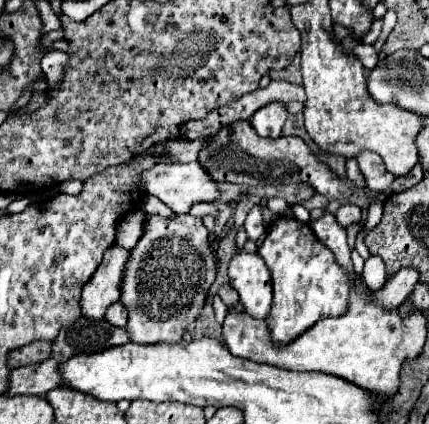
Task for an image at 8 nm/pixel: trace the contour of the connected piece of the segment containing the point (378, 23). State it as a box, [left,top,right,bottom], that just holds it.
[363,19,383,45]

